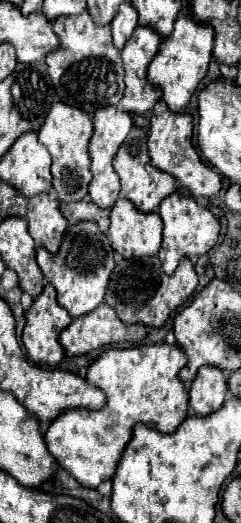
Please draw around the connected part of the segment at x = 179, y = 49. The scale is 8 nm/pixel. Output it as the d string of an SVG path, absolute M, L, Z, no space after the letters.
M181 16L175 20L175 30L167 40L161 42L159 52L149 64L147 80L149 84L161 88L163 100L171 112L183 112L189 104L191 96L197 90L197 84L205 78L213 52L213 28L209 24L201 24L189 16Z

